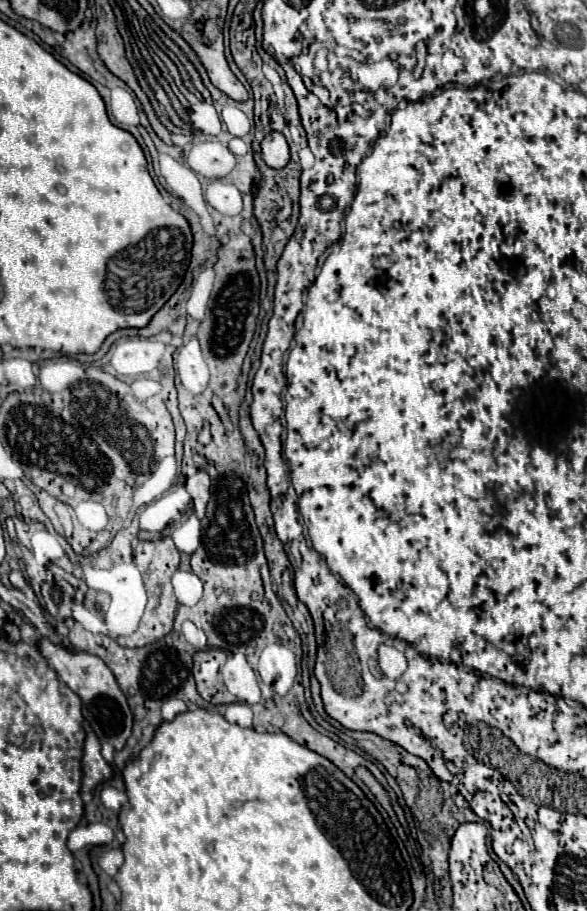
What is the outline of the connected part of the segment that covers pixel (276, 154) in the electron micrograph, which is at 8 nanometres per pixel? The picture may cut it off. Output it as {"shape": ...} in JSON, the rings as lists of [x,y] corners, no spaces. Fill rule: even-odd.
{"shape":[[[279,131],[267,133],[263,143],[261,143],[261,149],[263,149],[263,161],[269,167],[281,169],[289,163],[289,145]]]}

